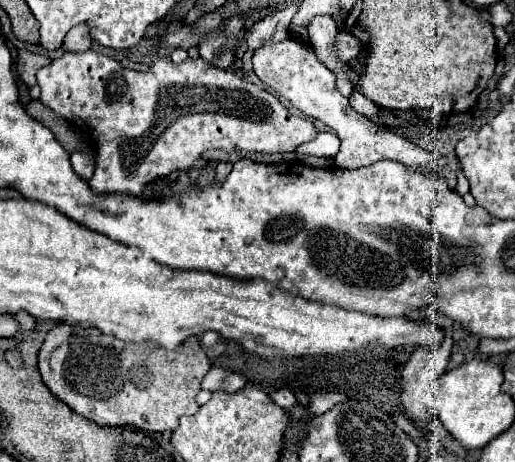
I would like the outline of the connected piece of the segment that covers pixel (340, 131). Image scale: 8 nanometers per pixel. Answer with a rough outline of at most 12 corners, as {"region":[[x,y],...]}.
{"region":[[289,37],[253,55],[257,77],[341,139],[339,169],[447,159],[349,107],[313,47]]}

